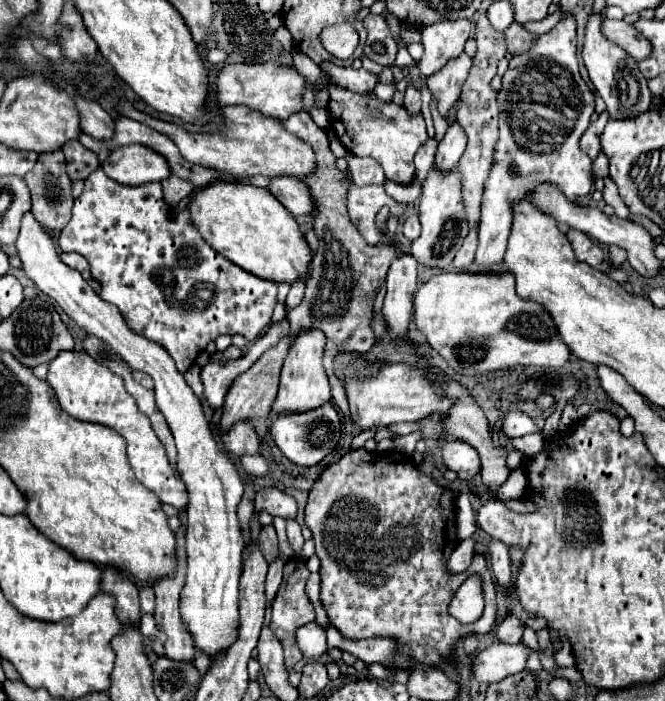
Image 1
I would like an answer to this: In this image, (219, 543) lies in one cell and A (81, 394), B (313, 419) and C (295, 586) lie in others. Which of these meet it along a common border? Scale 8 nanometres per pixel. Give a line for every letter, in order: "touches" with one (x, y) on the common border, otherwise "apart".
A: touches (186, 490)
B: apart
C: apart

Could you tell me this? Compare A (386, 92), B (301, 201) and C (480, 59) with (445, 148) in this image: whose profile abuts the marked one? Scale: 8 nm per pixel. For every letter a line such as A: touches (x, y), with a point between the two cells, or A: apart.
A: apart
B: apart
C: touches (467, 139)

